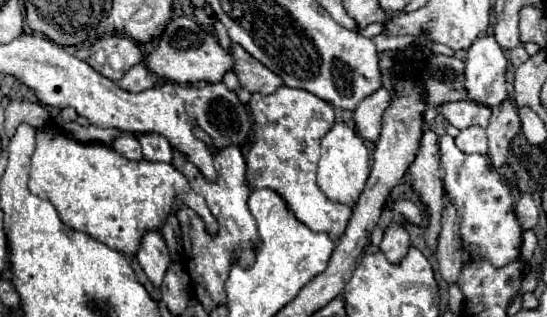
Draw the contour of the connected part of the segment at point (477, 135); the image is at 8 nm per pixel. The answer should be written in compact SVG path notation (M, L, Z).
M470 126L456 136L456 146L466 154L488 154L486 130L480 126Z

